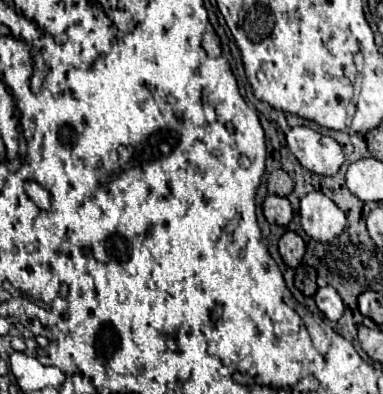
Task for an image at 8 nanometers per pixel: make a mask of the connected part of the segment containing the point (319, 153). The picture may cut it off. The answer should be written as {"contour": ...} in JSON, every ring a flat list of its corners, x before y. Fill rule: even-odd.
{"contour":[[308,126,290,128,286,132,286,142,298,162,314,174,334,176,344,162,340,144]]}

